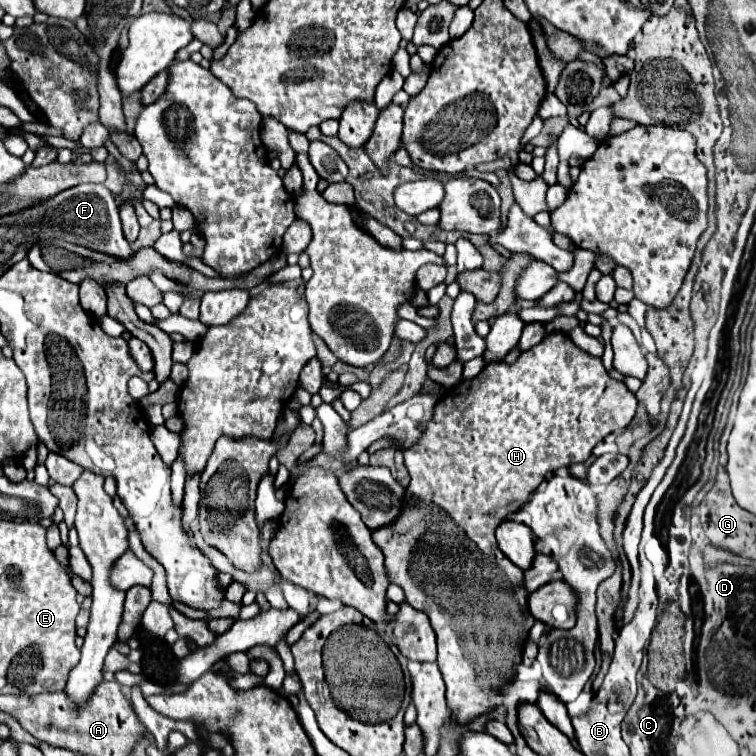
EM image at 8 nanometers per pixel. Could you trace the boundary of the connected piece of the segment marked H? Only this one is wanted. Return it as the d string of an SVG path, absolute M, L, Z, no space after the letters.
M554 331L548 333L544 337L544 341L540 341L538 345L534 345L528 351L522 351L520 357L514 363L504 363L504 361L494 361L488 363L474 379L462 379L456 387L448 389L442 399L438 401L432 419L426 423L426 429L422 431L418 443L414 443L410 449L404 449L404 463L408 473L412 475L410 487L406 489L406 497L416 497L416 505L408 505L402 509L402 513L396 517L394 523L378 527L372 531L372 539L378 545L378 549L384 553L384 567L388 577L392 579L394 585L402 587L406 601L414 607L420 609L428 615L432 629L436 633L438 639L438 667L440 673L444 677L446 683L446 701L450 711L456 715L456 719L460 723L468 723L472 721L476 715L490 711L492 707L496 707L496 703L488 701L488 695L494 691L498 693L498 689L508 683L508 679L514 675L514 665L520 663L520 655L522 655L522 645L528 637L528 629L534 623L534 617L528 611L528 591L522 585L522 569L514 567L508 557L504 557L504 553L498 549L496 541L494 541L494 529L500 525L500 521L508 519L510 513L514 513L516 509L520 509L530 493L546 479L546 475L550 471L556 471L560 467L568 467L570 463L582 463L592 455L592 449L598 441L602 441L608 433L620 431L624 429L634 413L636 413L636 395L622 383L616 381L608 375L608 371L602 365L600 357L592 357L590 353L582 351L566 333Z

